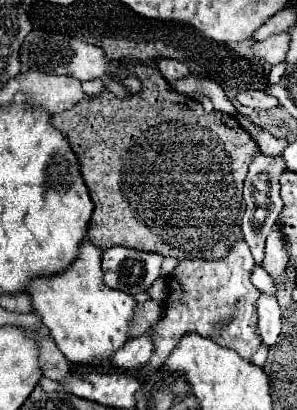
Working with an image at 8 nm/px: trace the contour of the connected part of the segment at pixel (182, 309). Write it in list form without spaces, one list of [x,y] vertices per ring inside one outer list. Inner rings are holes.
[[[239,242],[231,248],[229,256],[223,260],[181,260],[175,270],[167,278],[167,298],[165,298],[165,314],[159,322],[151,326],[153,354],[151,358],[137,368],[141,376],[149,376],[163,368],[171,350],[179,344],[185,334],[197,332],[199,336],[213,338],[223,348],[231,348],[239,352],[243,360],[251,360],[251,356],[261,346],[257,324],[257,308],[255,302],[261,292],[251,284],[251,272],[255,268],[255,260],[247,242]]]

